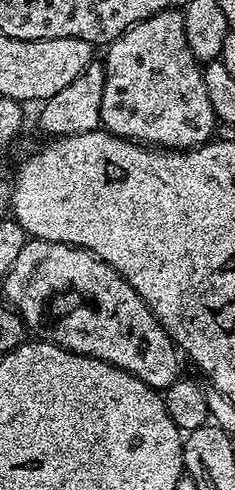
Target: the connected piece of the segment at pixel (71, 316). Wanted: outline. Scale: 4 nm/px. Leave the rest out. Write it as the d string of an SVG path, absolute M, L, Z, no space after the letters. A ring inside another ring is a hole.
M55 244L49 245L45 250L48 251L45 252L44 259L33 268L32 275L24 286L20 306L18 305L25 323L31 327L41 326L44 329L43 337L57 346L122 368L138 376L138 380L154 390L171 391L179 383L176 381L180 378L181 351L136 289L118 271L110 268L110 264L94 257L89 250Z

